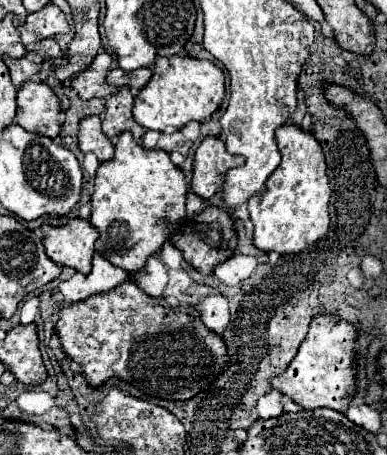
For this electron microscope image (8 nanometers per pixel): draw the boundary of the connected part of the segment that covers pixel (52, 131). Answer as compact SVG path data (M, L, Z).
M24 82L16 94L16 124L26 132L42 136L58 136L60 132L60 104L56 94L44 82Z

